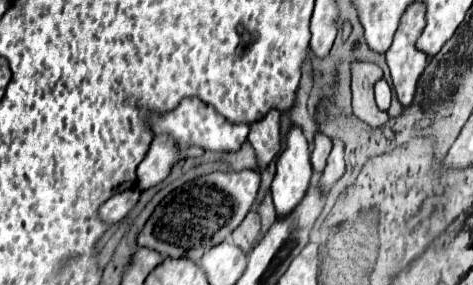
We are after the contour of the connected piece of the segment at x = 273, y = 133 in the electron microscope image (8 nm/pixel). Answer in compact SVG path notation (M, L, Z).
M272 109L262 120L250 125L248 139L254 139L254 152L262 168L280 151L280 116L278 110Z

